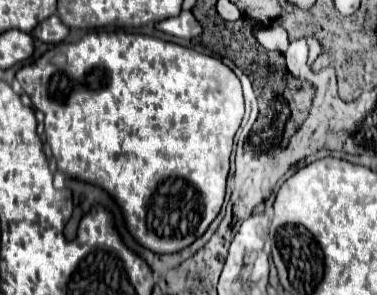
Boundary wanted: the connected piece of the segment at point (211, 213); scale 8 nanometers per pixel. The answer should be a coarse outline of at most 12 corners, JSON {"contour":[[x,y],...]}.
{"contour":[[124,31],[16,73],[66,175],[176,253],[216,219],[240,79]]}

